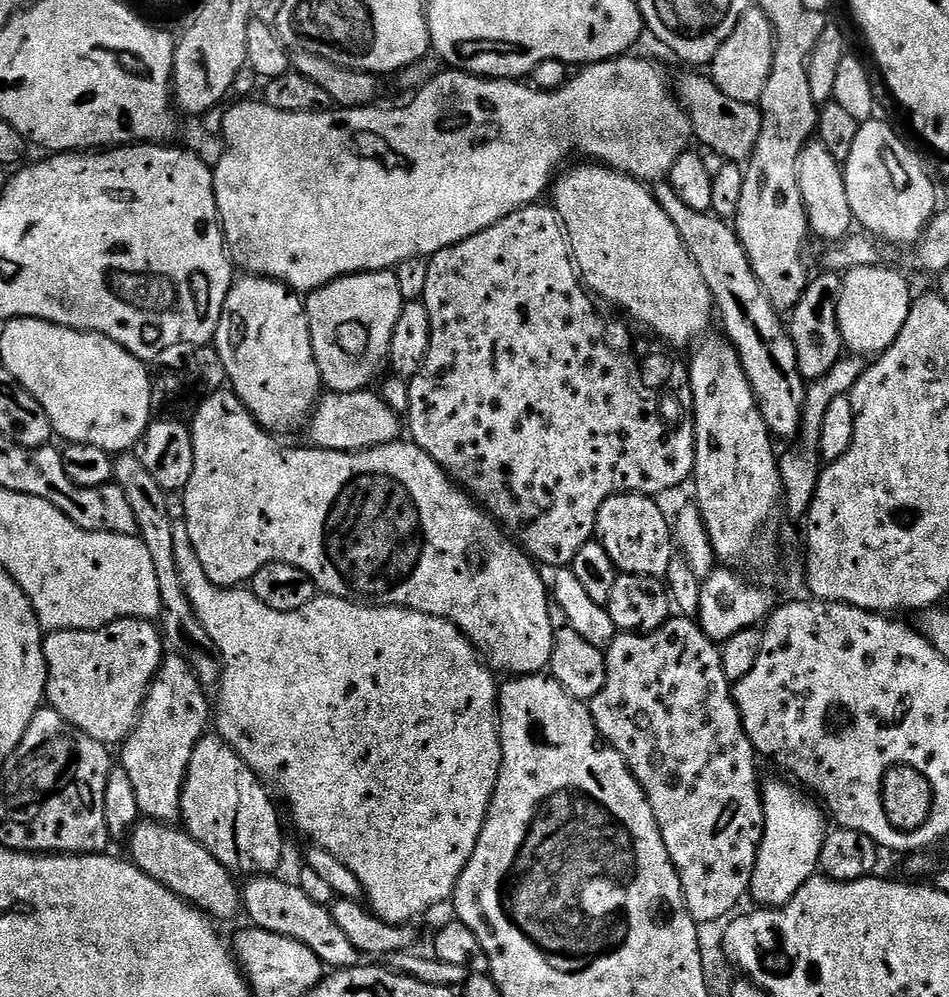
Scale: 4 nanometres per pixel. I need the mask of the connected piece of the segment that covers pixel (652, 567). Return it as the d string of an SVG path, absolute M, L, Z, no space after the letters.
M622 492L606 498L606 502L602 502L602 510L598 510L596 519L595 539L600 541L606 554L610 554L610 558L621 573L629 572L630 574L661 578L666 576L674 559L674 528L669 517L668 520L664 517L663 510L656 503L657 501L653 497L642 496L639 492Z

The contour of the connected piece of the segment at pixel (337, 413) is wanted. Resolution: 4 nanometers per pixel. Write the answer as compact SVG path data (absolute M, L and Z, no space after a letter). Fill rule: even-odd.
M329 391L317 403L307 428L315 447L329 448L331 452L362 452L366 448L379 448L399 441L402 416L390 408L379 391Z

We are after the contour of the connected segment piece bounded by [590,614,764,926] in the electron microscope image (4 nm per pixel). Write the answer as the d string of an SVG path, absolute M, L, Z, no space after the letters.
M679 614L673 615L661 628L653 632L620 632L604 657L606 662L606 686L598 690L598 694L590 702L592 717L596 723L600 737L609 744L626 762L626 766L634 774L636 781L642 786L646 798L650 802L650 810L654 810L654 818L660 827L662 842L666 842L666 850L670 854L672 864L676 868L678 878L682 882L682 890L686 898L686 906L696 919L697 925L712 924L723 918L727 912L735 913L743 896L749 895L752 887L752 875L756 869L758 850L764 833L764 804L760 800L762 791L761 777L756 777L756 760L758 753L753 748L746 730L742 726L740 711L736 705L733 685L726 678L726 670L722 670L722 658L717 641L711 640L703 632L695 619L688 619Z

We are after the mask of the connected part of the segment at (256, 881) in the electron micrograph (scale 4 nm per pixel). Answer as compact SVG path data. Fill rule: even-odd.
M269 874L266 876L251 877L242 888L242 908L253 925L257 928L265 928L274 934L286 934L302 946L310 946L314 954L329 969L355 968L361 963L362 957L354 945L350 943L346 934L342 934L338 922L334 922L331 907L314 902L300 889L299 883L287 884L279 880L279 875Z

